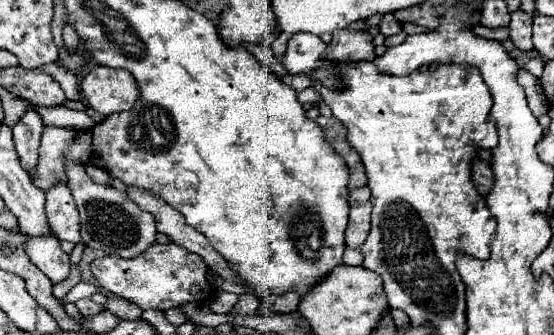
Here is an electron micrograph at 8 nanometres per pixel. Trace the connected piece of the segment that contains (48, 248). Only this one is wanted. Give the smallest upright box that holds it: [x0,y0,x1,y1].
[26,236,70,284]

